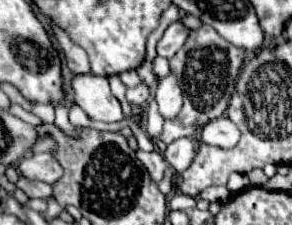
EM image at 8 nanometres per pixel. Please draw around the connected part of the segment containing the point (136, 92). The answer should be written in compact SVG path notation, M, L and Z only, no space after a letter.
M143 82L137 84L137 86L133 86L133 88L127 88L127 92L125 92L125 98L127 98L127 102L129 102L131 106L141 106L141 104L145 104L145 102L149 100L149 96L151 96L151 90L149 90L149 86L145 86Z

